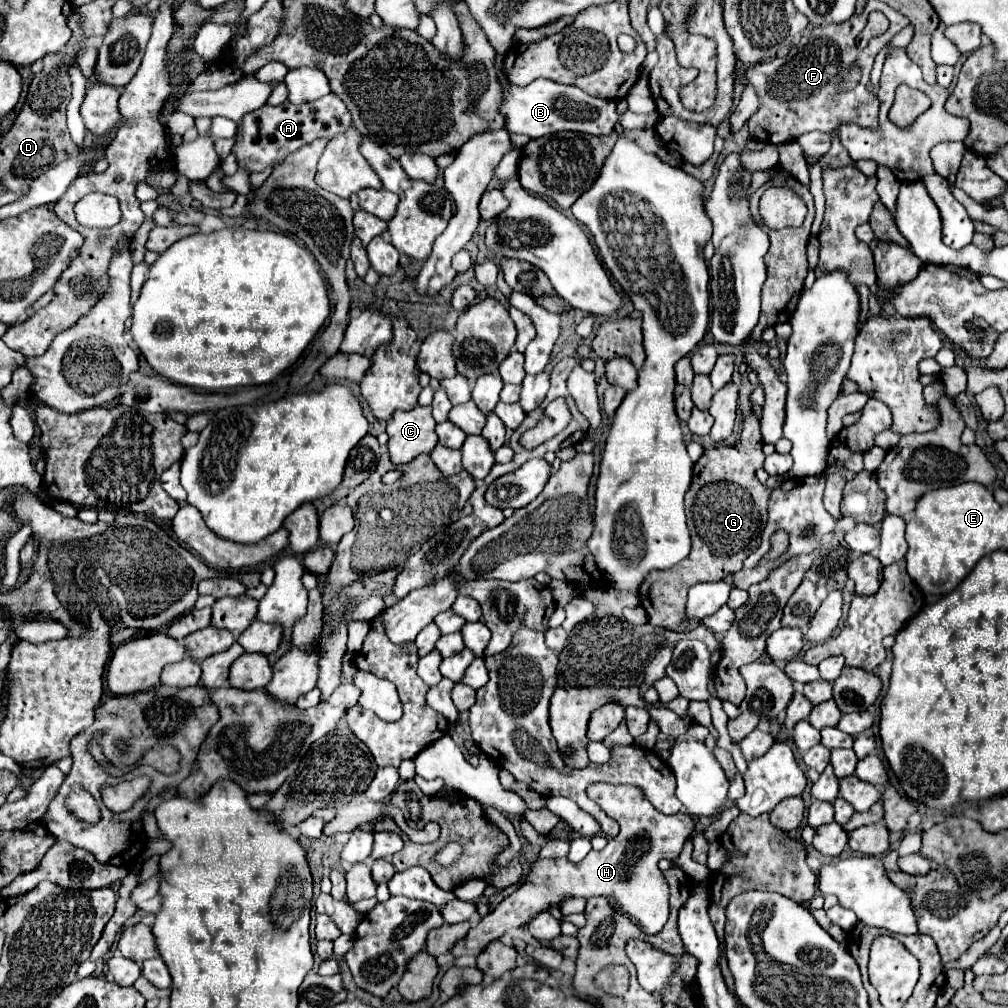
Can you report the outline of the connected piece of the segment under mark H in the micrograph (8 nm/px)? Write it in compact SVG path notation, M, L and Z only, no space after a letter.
M594 783L588 787L588 795L618 821L620 833L612 837L607 845L599 851L592 849L580 863L562 859L538 859L530 873L524 877L520 887L508 895L494 913L482 917L482 921L468 931L468 935L454 945L452 955L480 955L484 947L496 939L500 939L508 931L516 927L524 927L532 917L540 911L548 911L554 905L560 905L568 897L592 897L602 895L612 901L612 907L622 915L628 915L647 935L660 932L668 921L668 883L664 873L658 869L660 859L676 859L684 841L694 831L694 821L686 813L664 815L656 811L638 791L630 785L608 785Z

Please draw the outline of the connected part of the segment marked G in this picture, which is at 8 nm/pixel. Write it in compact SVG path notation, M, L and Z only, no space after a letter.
M748 415L742 425L742 439L734 447L710 447L706 453L694 463L694 479L692 485L686 493L684 505L686 505L686 515L688 515L688 527L690 527L690 537L692 537L692 551L690 555L674 565L672 569L666 571L652 571L646 581L640 586L640 605L644 606L648 623L654 627L662 627L670 631L692 631L700 625L698 619L688 619L686 615L686 595L688 589L696 583L704 581L722 581L726 575L732 575L742 569L742 563L746 555L758 549L760 545L760 533L764 531L766 523L766 503L768 503L768 489L756 479L754 471L762 467L764 463L764 453L762 453L762 435L760 435L760 423L756 415Z

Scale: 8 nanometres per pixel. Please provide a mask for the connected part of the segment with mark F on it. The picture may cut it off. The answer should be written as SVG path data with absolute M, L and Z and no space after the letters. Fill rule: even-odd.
M868 1L860 15L852 15L840 25L816 27L810 33L802 35L800 41L784 57L776 57L766 63L758 63L748 71L748 81L756 87L760 97L760 109L748 121L750 135L764 143L786 143L798 139L802 133L824 131L832 133L842 123L858 123L860 127L878 127L878 99L866 91L870 71L874 65L876 53L888 45L888 41L908 25L908 19L888 7L882 1ZM870 11L882 11L890 27L880 37L874 37L864 49L856 47L856 37L864 29ZM850 63L860 63L862 81L856 89L836 95L836 83L848 73Z

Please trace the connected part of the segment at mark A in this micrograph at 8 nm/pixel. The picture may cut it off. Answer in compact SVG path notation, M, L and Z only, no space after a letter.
M334 93L304 105L292 105L288 101L276 107L264 105L242 117L244 139L232 147L232 153L238 157L238 165L242 169L250 173L264 171L266 167L274 167L276 163L282 163L288 153L300 149L302 145L308 145L318 137L332 139L334 135L344 133L350 125L352 125L350 113L342 103L342 99L336 97Z

